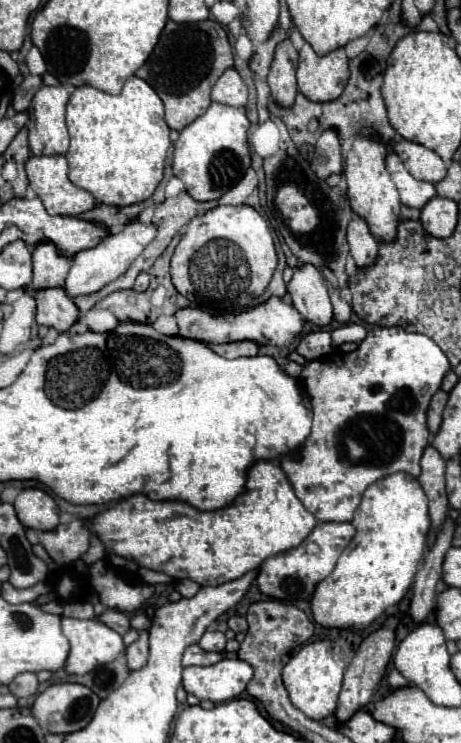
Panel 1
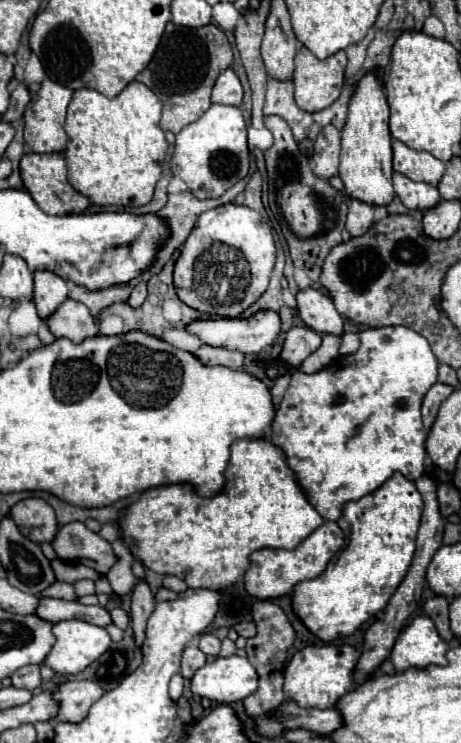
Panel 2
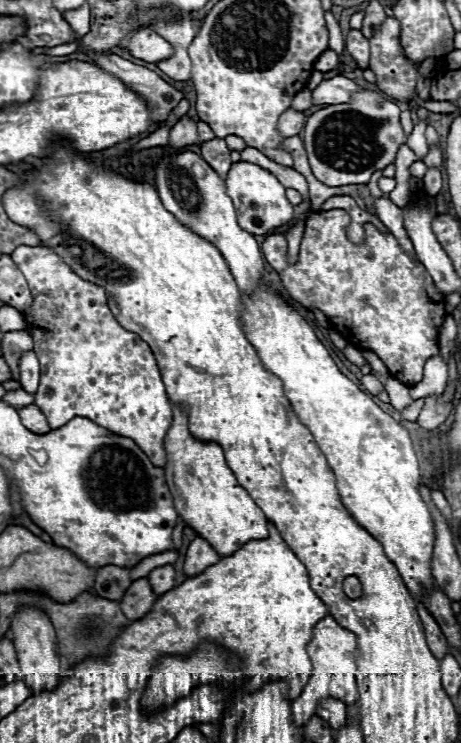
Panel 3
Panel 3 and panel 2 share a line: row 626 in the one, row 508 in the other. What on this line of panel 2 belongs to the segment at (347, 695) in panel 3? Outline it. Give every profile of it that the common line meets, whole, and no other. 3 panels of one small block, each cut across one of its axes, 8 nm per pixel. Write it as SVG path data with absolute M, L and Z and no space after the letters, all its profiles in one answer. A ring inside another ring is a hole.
M394 326L394 328L368 328L364 332L360 332L360 348L356 354L350 354L350 356L338 356L334 358L324 370L320 372L314 372L314 374L304 374L300 370L294 370L292 374L292 382L280 402L280 408L278 408L278 414L276 414L276 422L272 426L272 434L270 434L270 442L274 446L278 446L284 456L286 456L286 462L290 466L290 470L294 472L300 488L304 490L308 502L320 512L320 516L324 520L338 520L342 516L342 508L344 504L352 502L352 500L358 500L370 492L374 492L378 486L382 486L382 482L386 482L386 478L390 478L394 472L400 472L402 476L410 478L412 482L418 480L424 472L426 472L426 448L424 448L424 442L426 442L426 432L422 430L422 416L420 416L420 406L422 406L422 400L426 396L426 390L430 390L430 386L436 384L436 376L438 376L438 360L428 344L428 340L424 336L420 336L418 332L406 328L406 326Z

